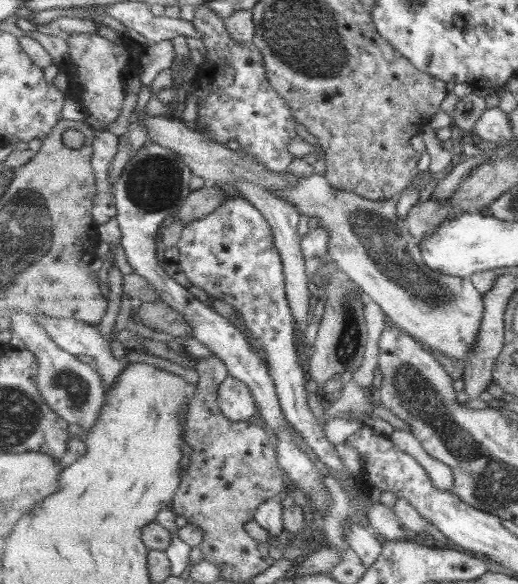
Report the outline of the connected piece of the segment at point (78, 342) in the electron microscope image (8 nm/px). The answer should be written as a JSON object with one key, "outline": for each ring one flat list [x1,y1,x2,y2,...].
{"outline":[[38,314,36,320,64,351,72,355,89,355,96,360,106,389,112,387,127,368,128,362,116,359,110,351,110,339,94,325,78,319,61,319]]}

